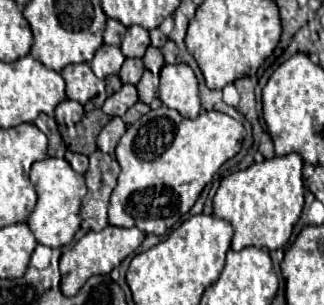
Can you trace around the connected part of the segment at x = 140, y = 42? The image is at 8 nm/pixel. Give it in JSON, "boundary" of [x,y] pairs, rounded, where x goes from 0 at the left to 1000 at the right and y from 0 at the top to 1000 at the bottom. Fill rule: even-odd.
{"boundary":[[[401,85],[370,144],[383,184],[401,184],[401,190],[438,190],[457,151],[463,151],[457,98],[444,98],[438,85]]]}

